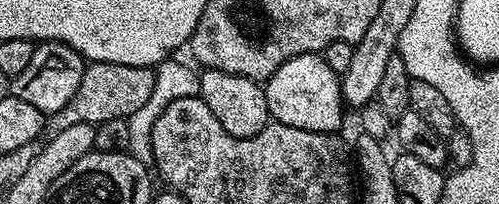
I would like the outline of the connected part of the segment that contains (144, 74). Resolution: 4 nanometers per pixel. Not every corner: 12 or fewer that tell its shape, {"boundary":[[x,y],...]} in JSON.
{"boundary":[[90,62],[44,134],[134,115],[152,67]]}

